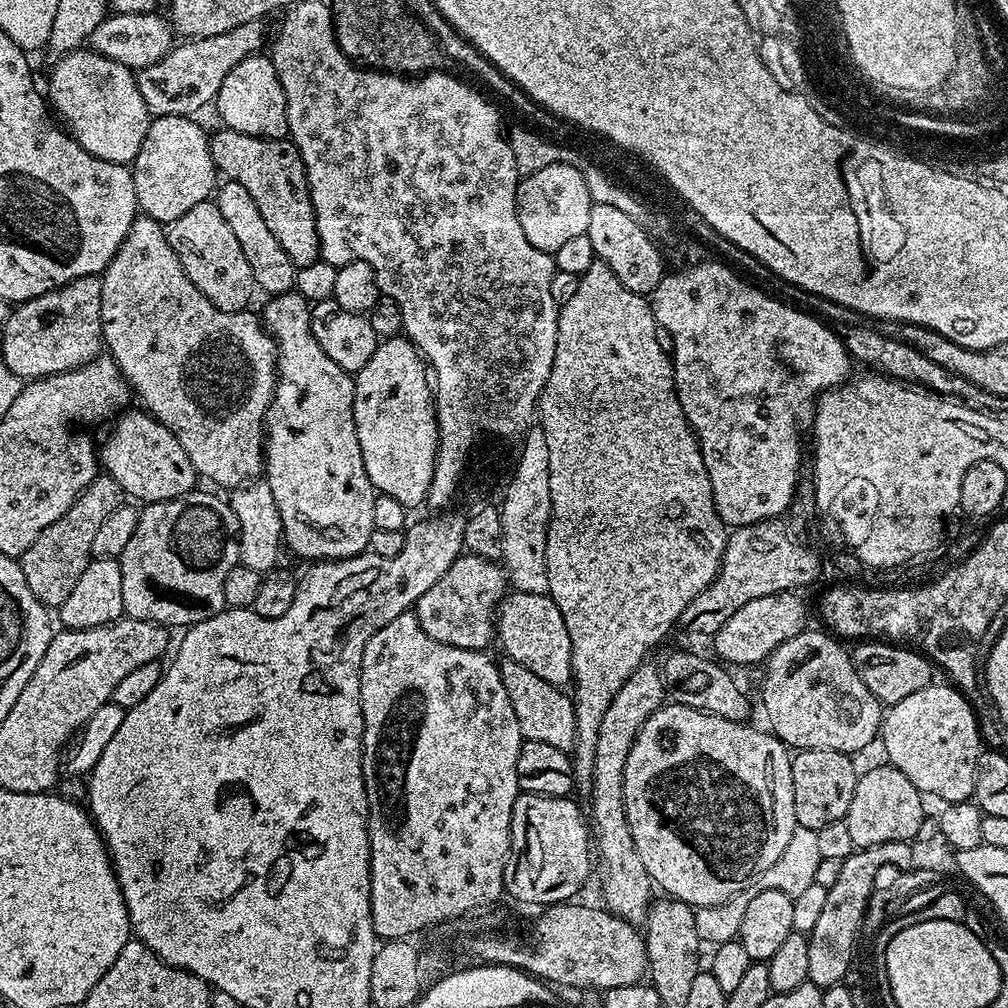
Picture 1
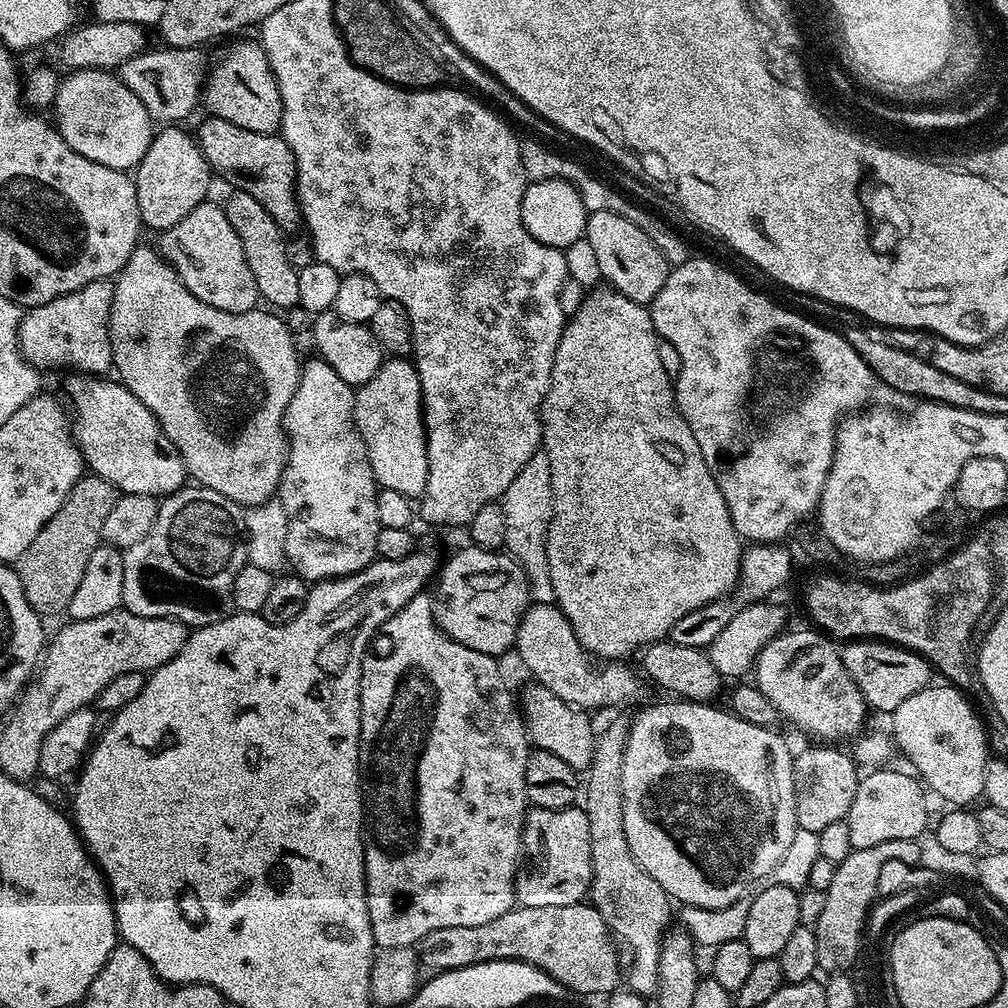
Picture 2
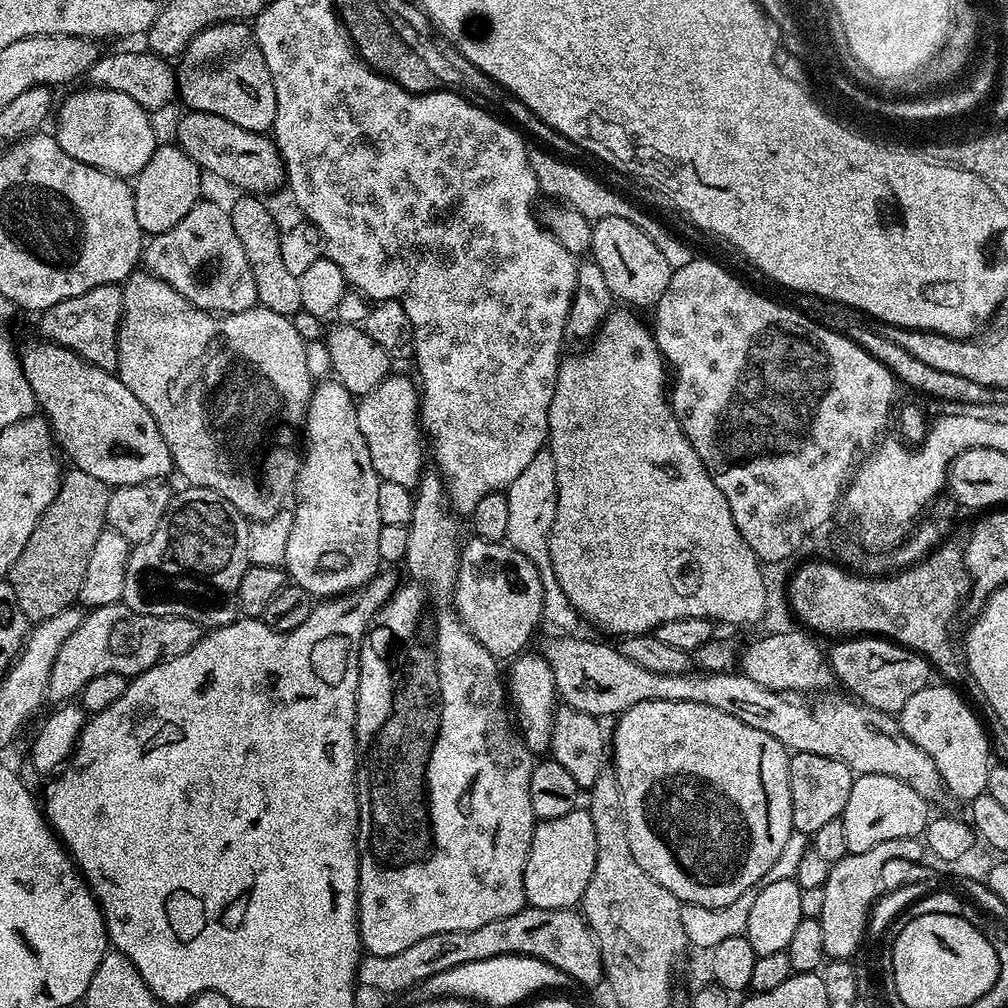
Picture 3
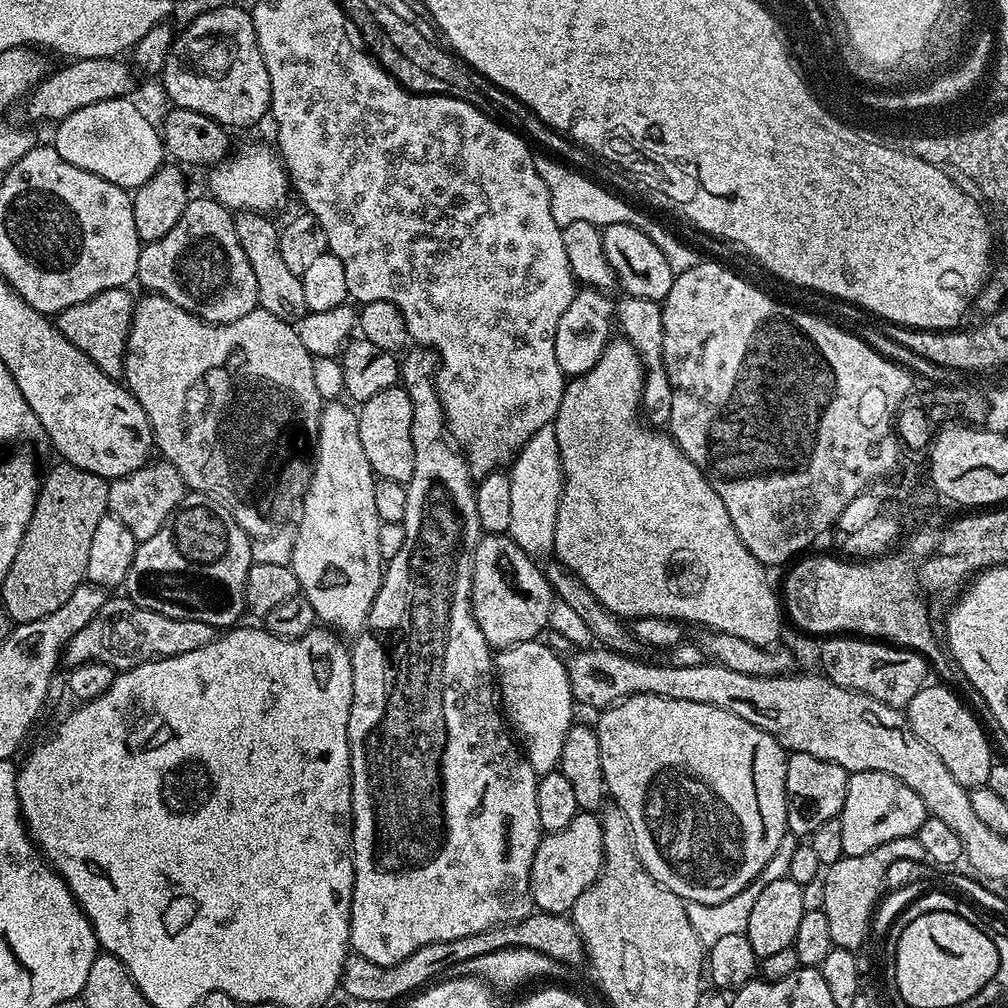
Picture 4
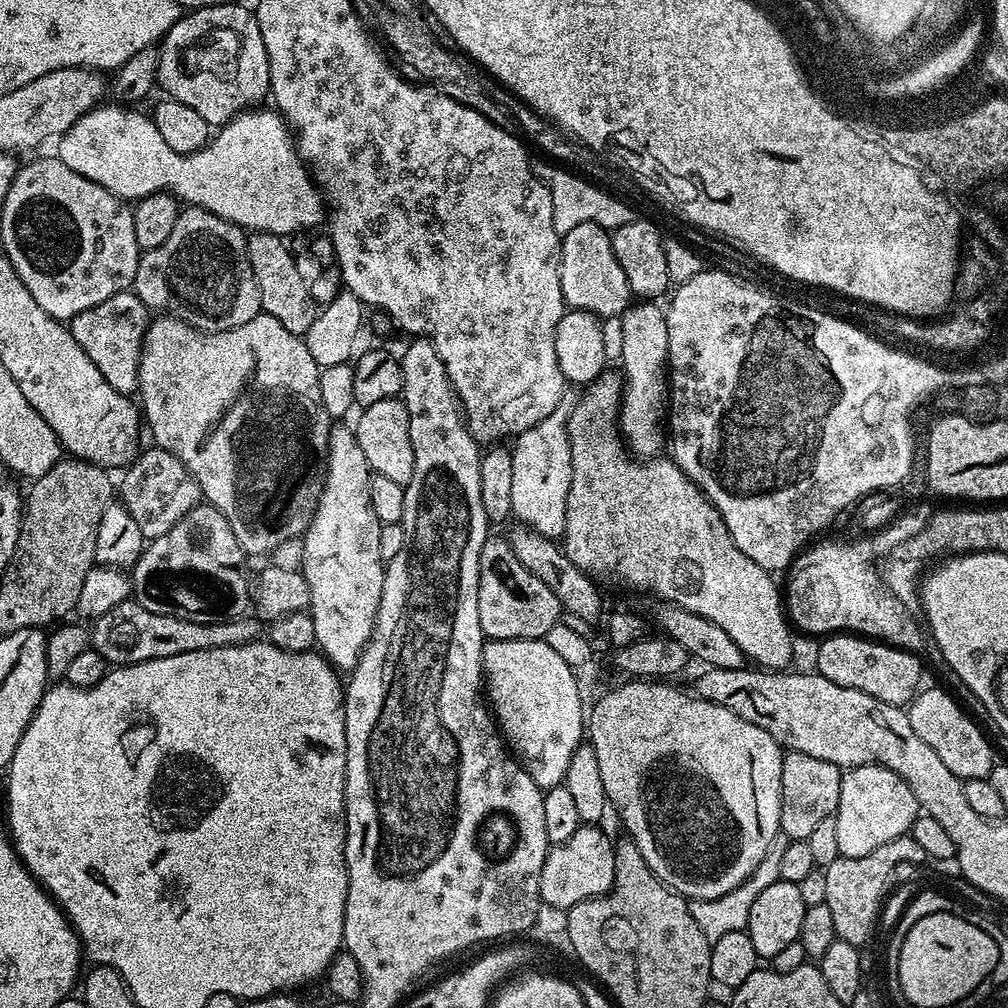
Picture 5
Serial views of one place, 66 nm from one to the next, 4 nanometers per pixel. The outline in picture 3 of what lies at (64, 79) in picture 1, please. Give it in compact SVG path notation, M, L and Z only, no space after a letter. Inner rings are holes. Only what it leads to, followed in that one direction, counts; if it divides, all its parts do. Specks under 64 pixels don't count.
M84 86L81 92L72 92L60 108L54 135L56 141L78 162L86 162L103 172L125 178L135 177L150 162L158 146L156 132L148 121L149 113L130 94L109 88Z

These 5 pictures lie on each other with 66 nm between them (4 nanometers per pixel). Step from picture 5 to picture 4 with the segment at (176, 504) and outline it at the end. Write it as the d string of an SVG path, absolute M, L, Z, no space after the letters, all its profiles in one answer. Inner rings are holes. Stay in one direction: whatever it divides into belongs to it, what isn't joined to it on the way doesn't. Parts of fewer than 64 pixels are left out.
M151 461L129 475L109 481L108 485L108 512L130 526L130 532L134 534L137 543L152 538L186 496L186 485L177 468L168 461L157 461Z

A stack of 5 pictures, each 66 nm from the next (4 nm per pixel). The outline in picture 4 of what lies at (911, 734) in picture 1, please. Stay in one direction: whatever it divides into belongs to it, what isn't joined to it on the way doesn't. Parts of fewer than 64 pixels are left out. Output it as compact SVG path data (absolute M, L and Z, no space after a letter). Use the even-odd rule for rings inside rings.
M925 686L918 694L914 694L914 698L910 698L906 715L914 734L918 734L918 738L922 738L922 742L926 742L926 746L930 746L930 750L934 750L934 754L938 754L938 758L942 758L946 770L950 770L950 774L954 774L954 782L958 782L963 788L969 790L983 788L987 785L994 763L994 748L990 743L989 733L986 728L984 732L983 726L976 721L975 714L950 689Z

